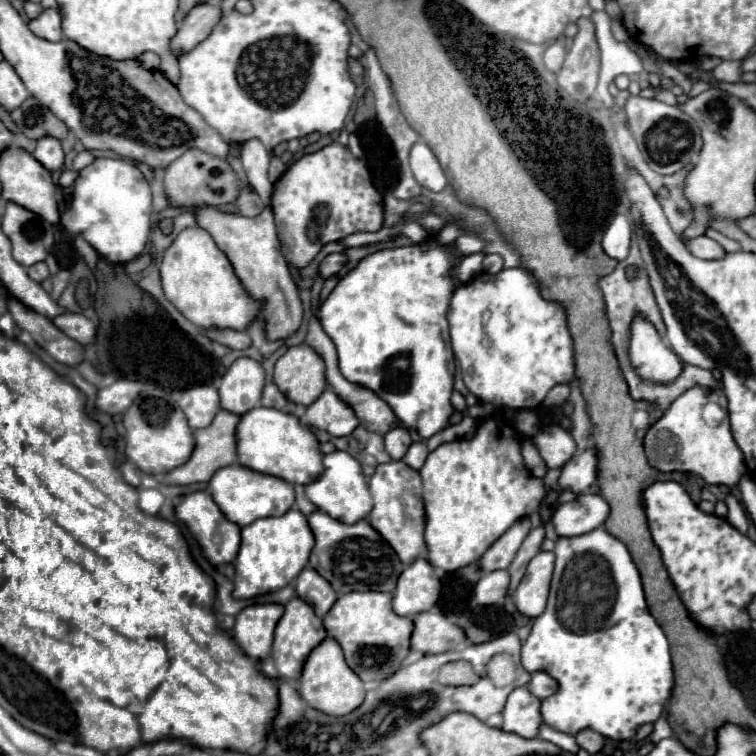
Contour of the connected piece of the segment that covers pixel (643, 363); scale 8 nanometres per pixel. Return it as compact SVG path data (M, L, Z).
M636 317L632 323L630 361L640 377L656 383L670 383L682 371L680 357L642 317Z

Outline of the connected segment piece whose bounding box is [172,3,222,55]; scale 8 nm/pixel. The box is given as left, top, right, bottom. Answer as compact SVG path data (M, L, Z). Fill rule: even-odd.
M210 3L196 5L186 15L180 31L172 39L172 51L180 55L182 51L194 49L200 41L204 41L212 33L212 27L220 21L220 17L222 17L222 9L218 5L210 5Z

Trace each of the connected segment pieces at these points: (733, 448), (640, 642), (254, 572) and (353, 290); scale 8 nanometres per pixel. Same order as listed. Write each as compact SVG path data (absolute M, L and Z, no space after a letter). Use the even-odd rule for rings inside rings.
M696 385L688 389L682 397L678 397L670 405L670 409L666 409L664 417L648 429L646 441L644 441L646 457L650 465L660 471L692 471L710 485L734 487L738 485L740 475L746 473L744 455L730 433L728 419L724 419L716 427L710 427L704 423L702 409L710 401L718 403L720 407L726 407L726 395L720 389L708 389L708 387Z
M602 527L586 535L558 539L554 553L556 569L548 607L534 619L532 633L522 645L522 667L530 673L546 671L560 685L558 693L542 701L542 719L568 735L594 729L616 741L634 739L640 725L654 723L662 715L674 685L668 639L648 611L638 569L624 543Z
M296 509L286 511L280 517L256 519L254 523L242 529L242 545L236 557L236 575L234 575L234 597L252 599L268 591L276 591L284 585L290 585L304 565L312 551L312 529L308 527L306 515Z
M428 239L426 249L420 245L408 245L370 253L338 281L330 297L320 307L320 323L338 349L342 375L350 383L376 393L388 403L406 429L418 431L424 439L430 439L434 433L448 427L448 419L454 413L450 405L454 385L454 353L446 321L446 305L458 287L454 269L460 265L460 259L452 253L454 247L454 243L444 245L436 239Z

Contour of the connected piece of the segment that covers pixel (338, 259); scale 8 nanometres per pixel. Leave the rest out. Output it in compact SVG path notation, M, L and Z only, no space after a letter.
M332 253L332 255L328 255L328 257L324 257L322 259L322 263L320 263L320 267L318 267L318 275L322 277L322 279L328 279L328 277L332 277L332 275L336 275L338 271L340 271L340 267L344 265L344 255L340 255L340 253Z

